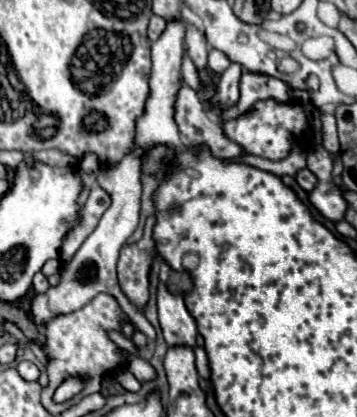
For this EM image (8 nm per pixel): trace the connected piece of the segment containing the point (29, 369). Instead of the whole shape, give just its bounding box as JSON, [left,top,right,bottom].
[16,360,40,382]

